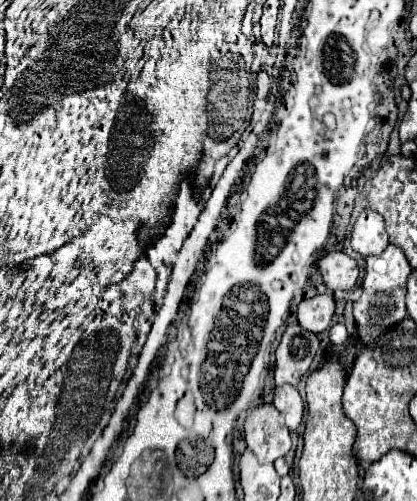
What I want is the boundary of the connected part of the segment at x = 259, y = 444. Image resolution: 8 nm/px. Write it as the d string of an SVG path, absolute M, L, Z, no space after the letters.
M273 404L257 406L247 414L245 440L247 448L253 450L263 462L275 462L291 448L291 436L285 420Z

